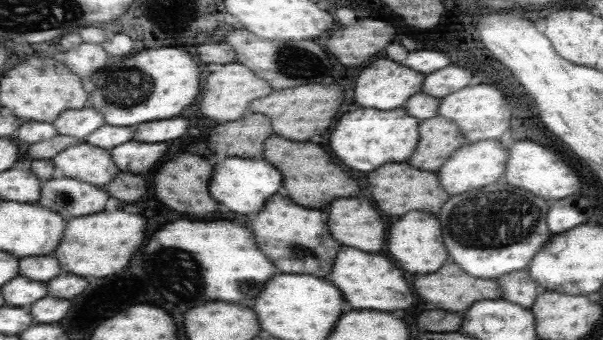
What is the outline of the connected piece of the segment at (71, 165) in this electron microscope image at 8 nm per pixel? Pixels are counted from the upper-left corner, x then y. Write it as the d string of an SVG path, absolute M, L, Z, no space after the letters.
M86 141L67 147L66 151L59 153L52 161L59 176L77 178L101 187L108 185L121 172L110 151Z

